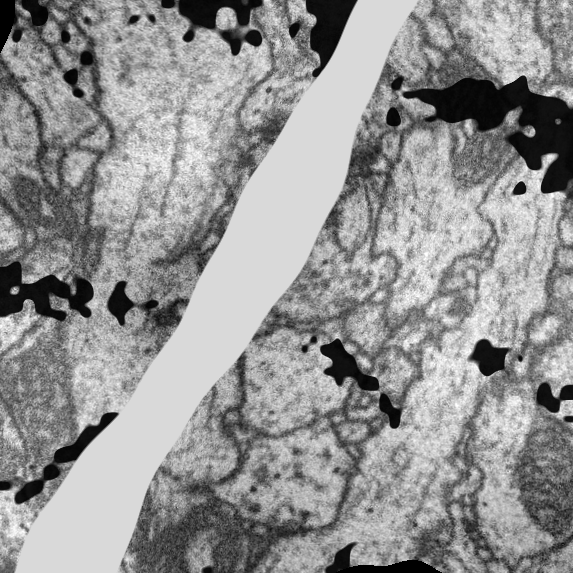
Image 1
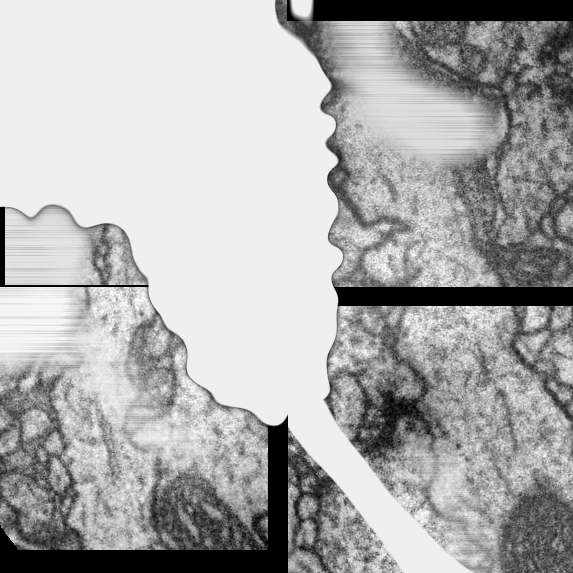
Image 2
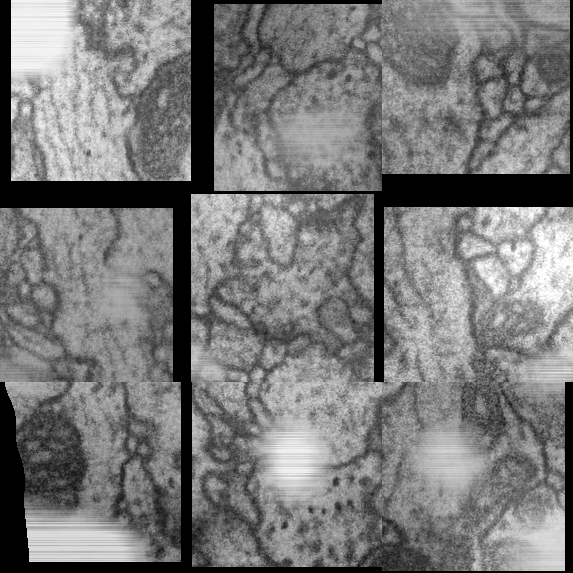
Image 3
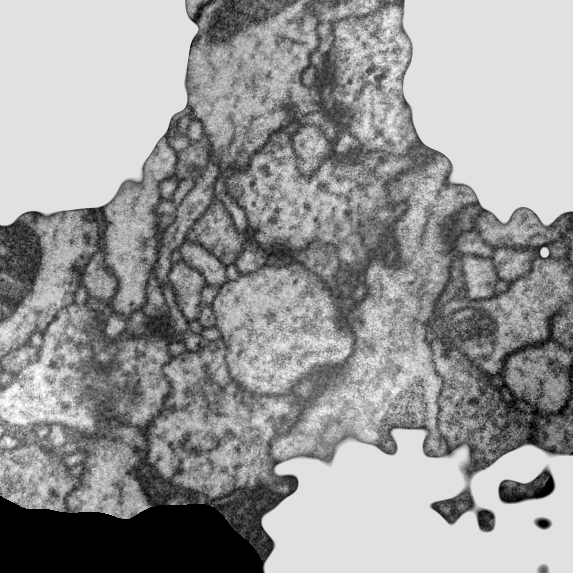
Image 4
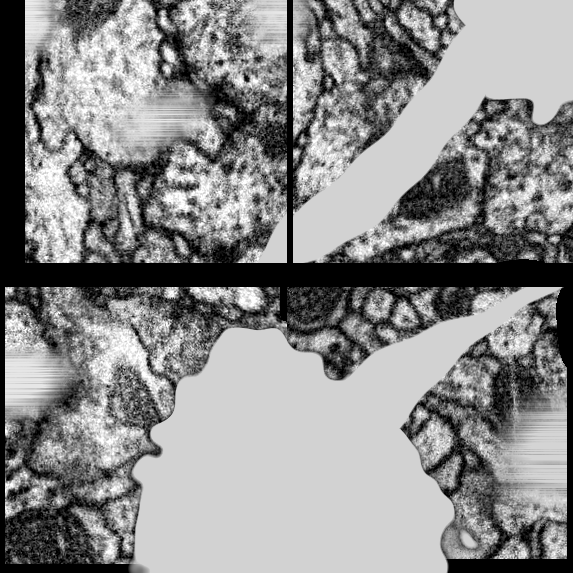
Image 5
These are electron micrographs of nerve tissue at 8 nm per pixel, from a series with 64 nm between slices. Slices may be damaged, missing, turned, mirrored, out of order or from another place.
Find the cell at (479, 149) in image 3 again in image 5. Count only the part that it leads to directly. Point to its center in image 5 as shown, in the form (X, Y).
(421, 415)

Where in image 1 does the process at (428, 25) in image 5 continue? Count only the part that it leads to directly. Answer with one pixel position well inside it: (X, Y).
(390, 372)

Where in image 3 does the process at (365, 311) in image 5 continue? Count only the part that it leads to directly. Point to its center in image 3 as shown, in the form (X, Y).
(492, 93)

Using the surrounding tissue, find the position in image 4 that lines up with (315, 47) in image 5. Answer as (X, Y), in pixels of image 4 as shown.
(84, 260)

